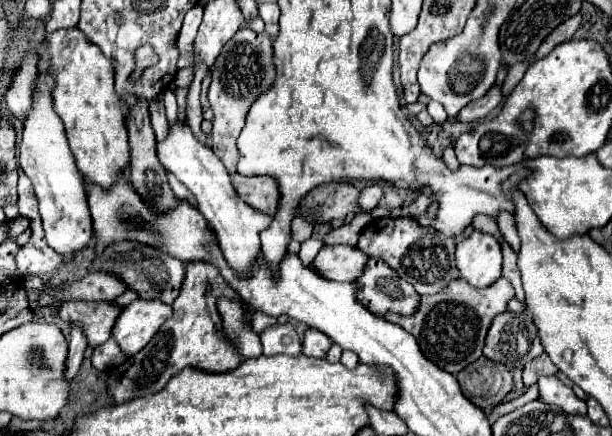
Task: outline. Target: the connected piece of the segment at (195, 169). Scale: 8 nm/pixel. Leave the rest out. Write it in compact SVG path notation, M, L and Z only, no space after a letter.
M175 125L169 129L169 137L157 145L157 157L161 165L171 171L195 197L197 209L205 215L205 219L211 223L211 227L217 233L221 251L227 259L227 263L241 275L249 277L251 267L255 263L255 257L259 255L259 233L271 225L273 217L253 211L241 197L235 193L229 173L225 171L225 165L213 155L211 147L201 145L189 125Z

